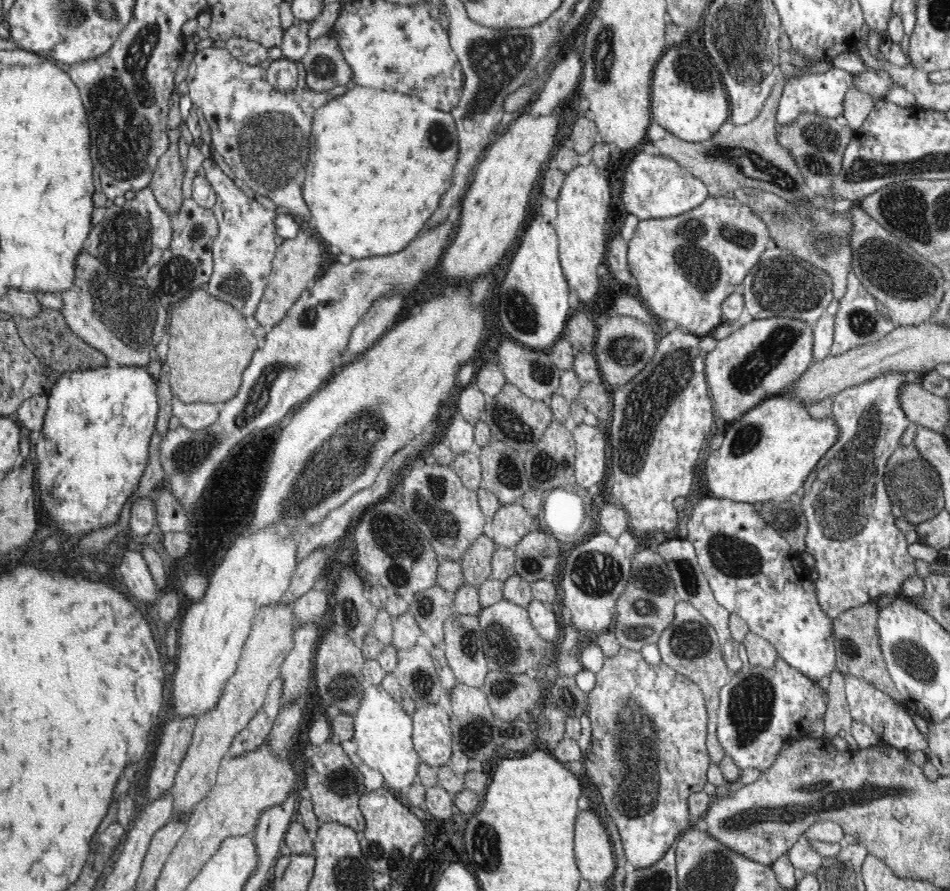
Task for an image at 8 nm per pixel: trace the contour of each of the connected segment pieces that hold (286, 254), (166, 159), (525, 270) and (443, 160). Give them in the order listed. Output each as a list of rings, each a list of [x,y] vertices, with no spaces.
[[[306,225],[300,227],[300,232],[295,238],[284,239],[283,243],[276,246],[276,254],[274,254],[272,270],[270,270],[264,294],[251,319],[253,324],[261,324],[268,332],[284,321],[288,310],[294,306],[300,294],[315,282],[314,278],[320,272],[320,264],[322,264],[322,249],[310,235]]]
[[[178,129],[169,130],[170,148],[160,156],[149,184],[155,199],[170,217],[180,210],[183,198],[183,169],[180,155],[178,154],[178,138],[180,138],[180,134],[181,132]]]
[[[537,214],[528,224],[521,238],[518,250],[513,254],[509,268],[500,282],[498,292],[499,316],[507,334],[512,340],[526,349],[548,353],[554,344],[564,336],[566,323],[569,320],[570,294],[564,271],[559,261],[558,235],[552,223],[546,223],[542,214]]]
[[[349,85],[346,93],[330,97],[324,106],[320,106],[312,118],[311,140],[309,141],[309,157],[305,166],[305,181],[302,184],[303,199],[310,209],[314,226],[322,238],[338,253],[343,253],[351,259],[360,260],[370,256],[388,256],[404,250],[424,229],[426,220],[432,216],[436,206],[440,204],[442,194],[452,182],[459,152],[457,127],[451,113],[438,110],[416,96],[402,94],[398,91],[368,88],[366,86]]]

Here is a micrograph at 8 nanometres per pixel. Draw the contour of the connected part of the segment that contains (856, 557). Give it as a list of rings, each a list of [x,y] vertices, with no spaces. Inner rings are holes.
[[[925,370],[918,373],[884,372],[871,378],[860,386],[843,389],[832,397],[832,419],[838,425],[838,438],[830,446],[829,452],[818,462],[816,469],[806,478],[803,484],[802,508],[808,518],[808,534],[805,535],[805,552],[814,557],[813,575],[818,576],[815,582],[817,602],[824,615],[836,617],[840,612],[872,602],[881,596],[892,596],[902,592],[902,582],[908,576],[922,576],[916,571],[912,555],[908,552],[908,542],[898,529],[892,513],[892,503],[887,493],[885,469],[890,456],[900,447],[902,434],[912,423],[902,409],[899,393],[907,383],[920,385]]]

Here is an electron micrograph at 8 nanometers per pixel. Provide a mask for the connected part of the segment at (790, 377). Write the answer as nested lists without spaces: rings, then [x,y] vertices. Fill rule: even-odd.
[[[792,318],[754,319],[725,340],[717,342],[716,348],[704,356],[705,380],[716,414],[728,423],[740,420],[748,410],[771,397],[778,396],[789,385],[797,382],[814,361],[813,342],[812,324]]]

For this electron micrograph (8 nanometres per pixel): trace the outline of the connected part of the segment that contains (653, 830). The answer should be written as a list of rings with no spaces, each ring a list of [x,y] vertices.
[[[621,647],[614,656],[604,658],[602,670],[595,673],[595,686],[587,694],[588,698],[588,718],[591,722],[591,745],[587,754],[583,754],[583,772],[588,783],[594,783],[600,791],[600,798],[604,798],[604,810],[608,810],[610,815],[608,818],[612,820],[620,836],[622,836],[622,844],[628,856],[628,862],[636,869],[647,870],[654,868],[659,862],[658,858],[662,858],[662,854],[666,854],[674,842],[686,831],[688,824],[696,824],[691,819],[688,809],[688,800],[690,794],[704,790],[708,778],[706,772],[710,768],[710,755],[706,749],[706,736],[708,736],[708,713],[706,713],[706,701],[700,687],[690,680],[690,678],[680,674],[674,669],[670,669],[668,665],[663,662],[658,664],[651,664],[646,662],[642,657],[642,653],[636,650]]]

